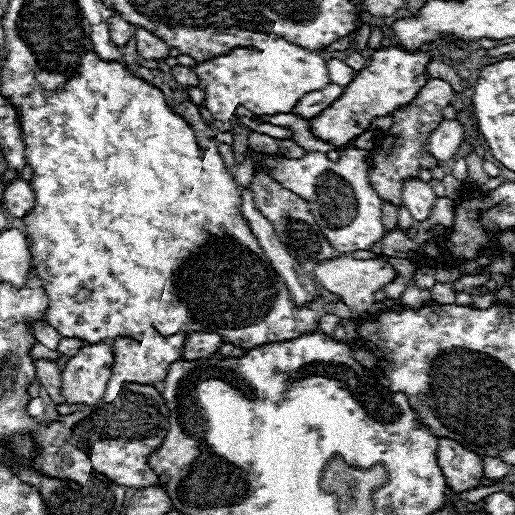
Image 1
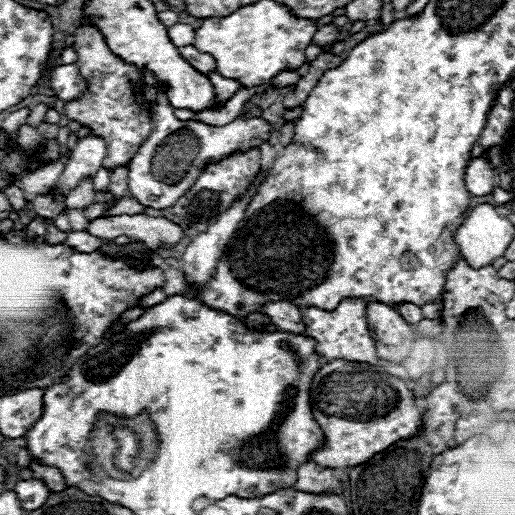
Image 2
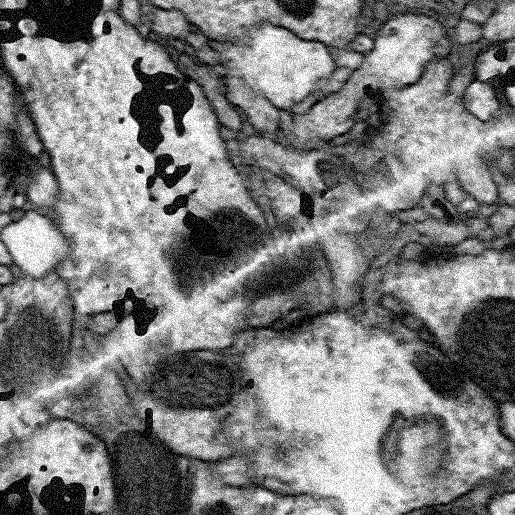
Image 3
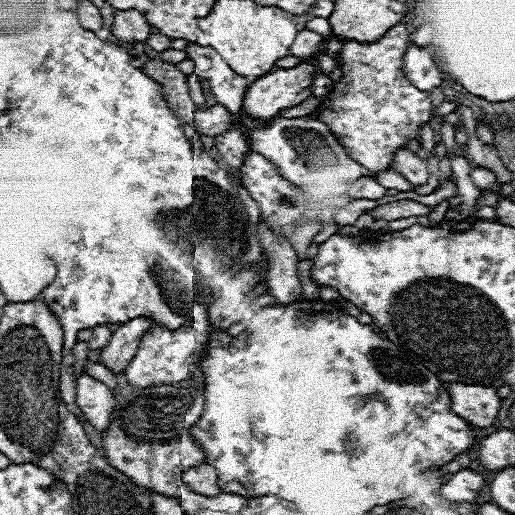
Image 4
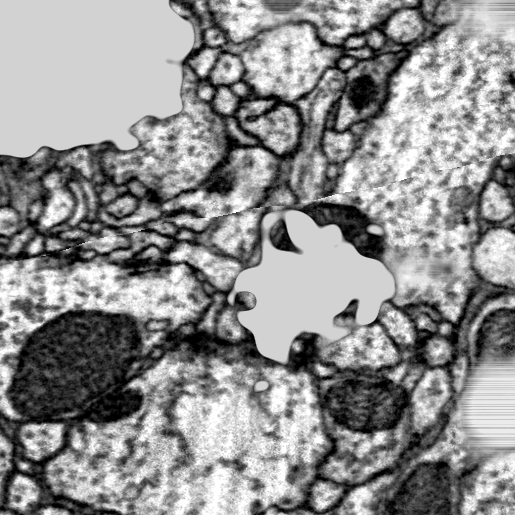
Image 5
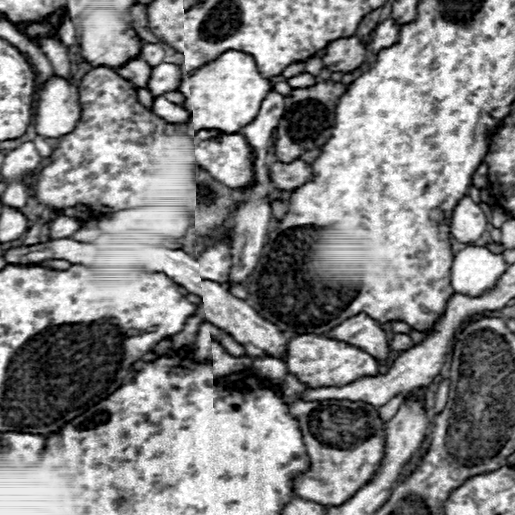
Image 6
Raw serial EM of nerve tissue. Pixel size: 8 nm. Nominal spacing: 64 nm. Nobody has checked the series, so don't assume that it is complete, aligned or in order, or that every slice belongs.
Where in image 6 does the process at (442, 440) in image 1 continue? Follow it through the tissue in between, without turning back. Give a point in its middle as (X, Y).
(19, 450)

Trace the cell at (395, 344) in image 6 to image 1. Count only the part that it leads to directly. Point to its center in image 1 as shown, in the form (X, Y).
(69, 346)

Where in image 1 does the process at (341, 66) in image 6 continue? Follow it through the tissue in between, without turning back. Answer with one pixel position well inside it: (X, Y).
(149, 47)

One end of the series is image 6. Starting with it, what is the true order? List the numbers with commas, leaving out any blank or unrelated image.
6, 5, 4, 3, 2, 1

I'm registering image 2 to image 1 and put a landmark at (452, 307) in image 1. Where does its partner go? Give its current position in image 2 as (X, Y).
(47, 252)

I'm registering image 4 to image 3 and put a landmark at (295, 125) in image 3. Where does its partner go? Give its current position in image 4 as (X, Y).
(259, 92)

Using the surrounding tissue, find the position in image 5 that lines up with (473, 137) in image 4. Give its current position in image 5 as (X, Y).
(68, 168)

